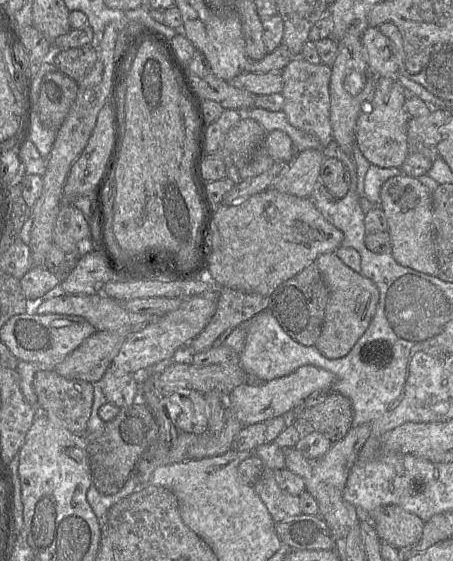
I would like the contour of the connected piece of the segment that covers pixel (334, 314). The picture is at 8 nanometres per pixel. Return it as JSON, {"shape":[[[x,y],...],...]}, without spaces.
{"shape":[[[335,253],[320,255],[315,263],[330,290],[324,323],[316,348],[329,359],[346,356],[367,330],[379,302],[376,284],[345,265]]]}

